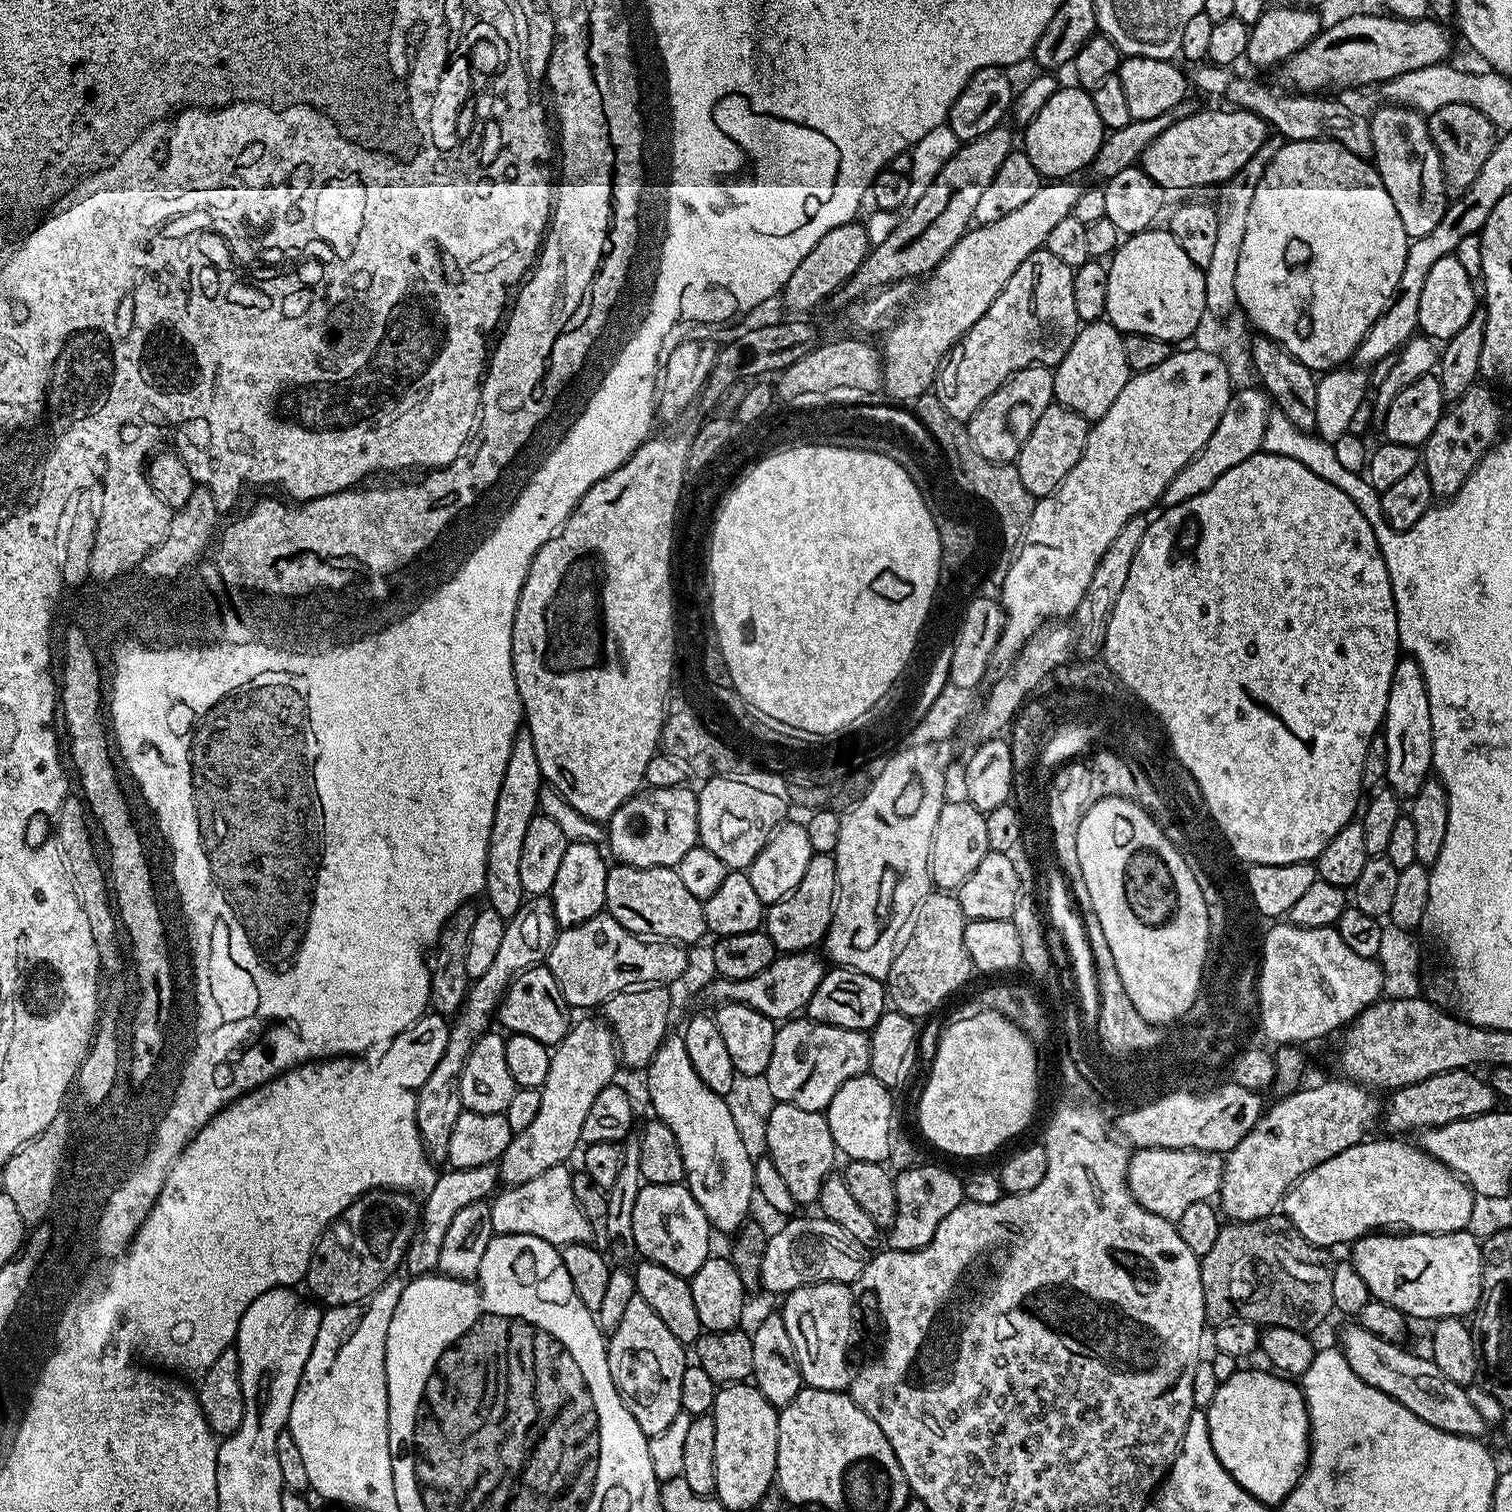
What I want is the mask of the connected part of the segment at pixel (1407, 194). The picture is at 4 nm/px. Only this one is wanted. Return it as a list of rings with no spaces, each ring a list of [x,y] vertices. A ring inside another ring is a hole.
[[[1385,103],[1376,113],[1371,113],[1374,167],[1382,178],[1382,186],[1390,194],[1394,206],[1412,240],[1422,238],[1442,222],[1442,214],[1450,203],[1444,193],[1444,171],[1438,150],[1430,138],[1426,116],[1413,108]]]

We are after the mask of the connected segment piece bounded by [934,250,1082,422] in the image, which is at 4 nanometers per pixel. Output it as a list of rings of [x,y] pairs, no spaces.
[[[1046,250],[1030,254],[1030,258],[1014,270],[1010,282],[1006,282],[1002,294],[994,298],[990,310],[986,310],[986,314],[970,326],[965,336],[944,357],[936,372],[934,391],[942,406],[946,406],[946,414],[950,414],[950,418],[968,421],[978,406],[982,406],[982,402],[986,402],[986,398],[990,398],[990,394],[994,394],[994,390],[1003,386],[1014,373],[1033,366],[1055,366],[1066,358],[1066,350],[1070,350],[1082,324],[1078,310],[1074,310],[1073,271],[1073,268],[1066,266],[1066,262],[1054,258],[1054,254]]]

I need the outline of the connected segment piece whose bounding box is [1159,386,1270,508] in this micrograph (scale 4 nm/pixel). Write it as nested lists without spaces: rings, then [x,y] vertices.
[[[1237,387],[1226,406],[1226,414],[1222,414],[1218,426],[1214,426],[1214,434],[1210,434],[1210,442],[1206,442],[1200,453],[1186,466],[1182,466],[1182,470],[1178,470],[1174,482],[1170,482],[1170,486],[1166,486],[1166,490],[1160,495],[1159,503],[1164,508],[1169,508],[1178,506],[1190,498],[1198,498],[1198,494],[1210,490],[1210,486],[1214,486],[1214,482],[1218,482],[1218,478],[1222,478],[1226,470],[1238,466],[1238,462],[1246,462],[1246,458],[1261,451],[1264,446],[1269,411],[1270,397],[1263,388]]]

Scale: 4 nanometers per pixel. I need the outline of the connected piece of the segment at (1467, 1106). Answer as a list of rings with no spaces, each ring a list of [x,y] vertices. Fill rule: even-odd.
[[[1459,1068],[1446,1070],[1442,1074],[1434,1074],[1417,1084],[1405,1088],[1397,1088],[1382,1108],[1382,1124],[1389,1128],[1389,1133],[1404,1134],[1411,1128],[1423,1130],[1437,1128],[1450,1122],[1458,1122],[1466,1118],[1481,1116],[1493,1111],[1497,1107],[1498,1097],[1491,1083],[1480,1076],[1475,1076],[1475,1071]]]

